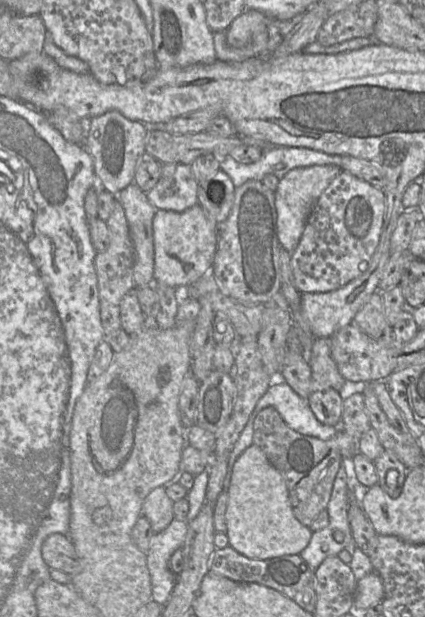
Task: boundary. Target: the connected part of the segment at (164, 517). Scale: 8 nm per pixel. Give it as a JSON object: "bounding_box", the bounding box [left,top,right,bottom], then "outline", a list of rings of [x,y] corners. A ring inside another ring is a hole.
{"bounding_box":[142,486,175,533],"outline":[[[164,486],[153,489],[145,498],[142,505],[142,516],[148,519],[154,533],[166,529],[175,518],[173,504]]]}

